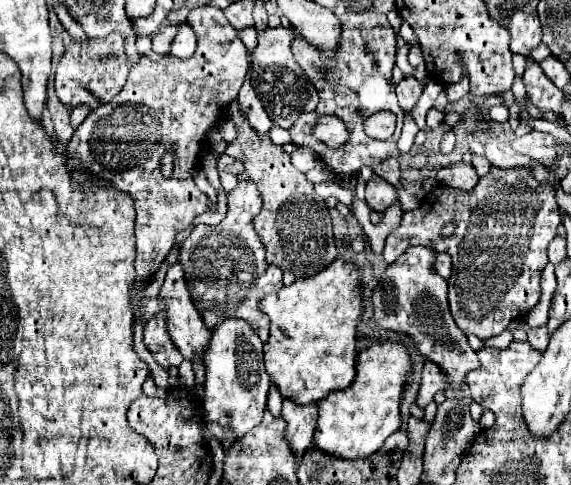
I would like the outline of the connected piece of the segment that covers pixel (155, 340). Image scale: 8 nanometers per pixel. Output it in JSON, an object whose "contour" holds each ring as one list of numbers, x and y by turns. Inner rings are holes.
{"contour":[[155,314,147,324,145,324,145,346,149,348,149,352,153,354,155,362,169,370,171,366,179,366,183,362,183,356,179,356,179,350,175,348,175,344,171,344,171,338,167,336,167,328,163,324,163,316]]}

